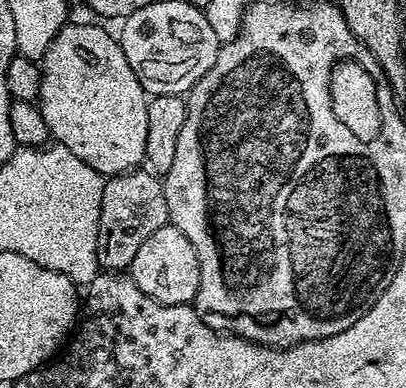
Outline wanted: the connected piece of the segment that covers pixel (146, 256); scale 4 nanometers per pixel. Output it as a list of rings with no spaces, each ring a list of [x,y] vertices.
[[[169,222],[156,230],[156,234],[151,234],[140,250],[136,250],[128,275],[140,290],[144,290],[144,294],[148,294],[148,298],[161,304],[190,304],[200,290],[200,262],[196,250],[182,231]]]

